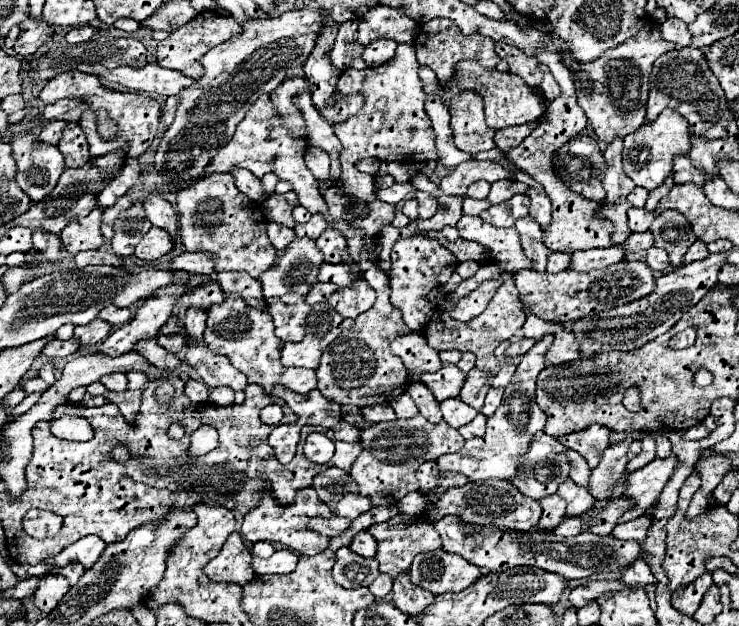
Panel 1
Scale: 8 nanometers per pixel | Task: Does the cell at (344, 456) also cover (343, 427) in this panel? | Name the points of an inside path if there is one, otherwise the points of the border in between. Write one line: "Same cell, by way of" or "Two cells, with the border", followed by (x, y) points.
Two cells, with the border (334, 438), (352, 444), (360, 442)

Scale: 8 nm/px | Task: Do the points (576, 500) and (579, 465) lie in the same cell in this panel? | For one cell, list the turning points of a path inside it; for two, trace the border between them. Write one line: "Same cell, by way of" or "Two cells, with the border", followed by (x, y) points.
Two cells, with the border (570, 478), (577, 485), (583, 486), (585, 487), (585, 489), (588, 489)

